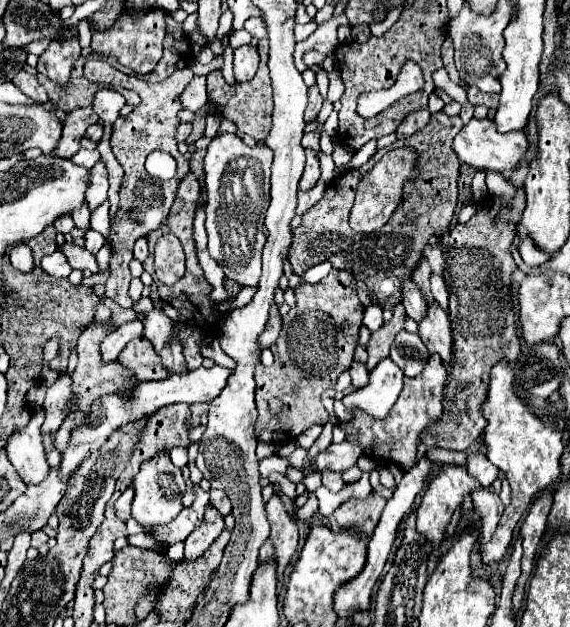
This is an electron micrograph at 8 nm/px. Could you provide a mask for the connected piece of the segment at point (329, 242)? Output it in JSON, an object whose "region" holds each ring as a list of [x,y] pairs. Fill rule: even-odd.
{"region":[[[434,113],[432,121],[416,131],[412,137],[416,137],[416,151],[418,151],[418,175],[416,175],[416,203],[404,203],[404,239],[392,237],[386,233],[374,233],[374,235],[360,235],[350,229],[348,215],[350,207],[354,203],[354,193],[358,181],[370,171],[374,163],[380,161],[384,153],[388,153],[394,147],[406,145],[404,141],[380,149],[366,165],[360,169],[354,169],[350,173],[340,175],[332,181],[332,185],[326,189],[324,197],[310,207],[302,215],[302,223],[298,229],[292,231],[292,243],[288,251],[288,261],[292,263],[292,271],[296,275],[302,275],[306,269],[326,261],[328,257],[336,257],[336,267],[350,271],[356,285],[358,285],[358,299],[362,305],[380,305],[382,309],[392,309],[396,303],[400,303],[402,295],[402,281],[410,279],[412,267],[416,267],[418,259],[422,257],[422,251],[428,243],[428,239],[444,237],[448,233],[448,227],[454,221],[454,207],[458,201],[458,169],[460,159],[454,155],[452,141],[456,133],[462,129],[462,119],[448,117],[446,113]]]}

